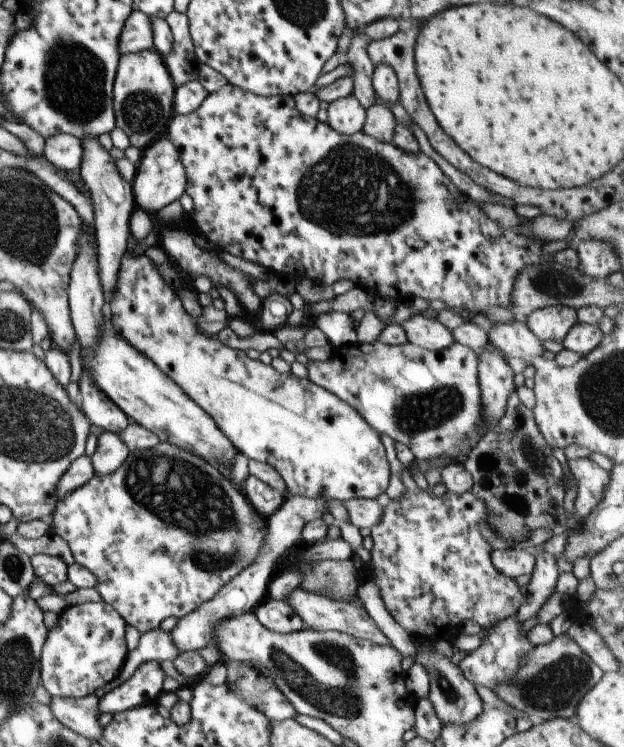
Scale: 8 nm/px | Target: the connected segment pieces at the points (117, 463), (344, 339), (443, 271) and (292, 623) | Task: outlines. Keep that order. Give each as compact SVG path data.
M106 431L97 436L97 447L90 457L94 474L108 476L116 472L128 458L129 450L116 433Z
M330 311L316 318L316 326L328 337L333 349L358 343L357 329L349 313Z
M228 83L212 94L194 111L187 115L173 115L169 124L168 139L180 155L180 162L186 169L186 194L194 202L194 212L190 214L194 230L198 232L215 249L222 249L233 256L270 268L274 274L282 274L288 281L299 283L301 280L313 280L320 284L331 285L334 282L350 279L360 288L375 298L390 297L390 280L398 276L398 290L408 294L408 298L424 298L424 300L442 300L448 309L463 315L469 320L476 314L482 314L494 306L507 308L512 304L512 288L516 276L526 266L538 266L544 262L552 262L552 255L542 252L542 242L528 238L520 232L520 227L502 228L493 222L480 209L480 204L466 197L450 181L438 164L420 152L412 154L404 152L393 142L385 143L372 136L357 132L352 136L338 134L328 123L320 122L316 117L308 118L296 108L295 97L291 95L260 96Z
M266 598L256 606L254 614L258 622L272 632L288 634L305 629L302 618L284 601Z

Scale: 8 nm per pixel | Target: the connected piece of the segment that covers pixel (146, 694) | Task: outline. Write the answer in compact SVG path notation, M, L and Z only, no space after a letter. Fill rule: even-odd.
M150 660L136 668L136 672L120 686L109 690L99 698L98 710L101 714L120 713L122 711L155 703L164 693L162 684L166 674L160 662Z

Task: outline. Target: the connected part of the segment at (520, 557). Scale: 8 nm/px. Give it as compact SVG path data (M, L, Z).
M494 549L491 554L493 565L508 578L520 578L533 573L535 556L531 550Z

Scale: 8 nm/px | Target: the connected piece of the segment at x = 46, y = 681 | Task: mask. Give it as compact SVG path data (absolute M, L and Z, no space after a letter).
M86 602L77 605L69 605L61 612L58 622L52 630L48 631L44 641L40 657L41 684L52 697L81 699L95 694L98 688L104 688L110 684L124 666L128 648L124 637L125 620L107 602Z

